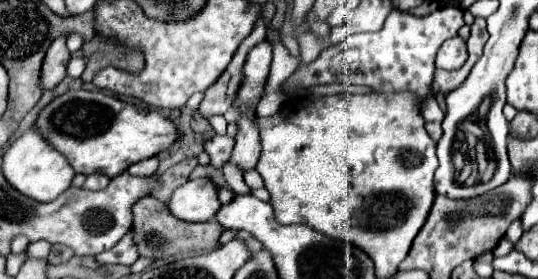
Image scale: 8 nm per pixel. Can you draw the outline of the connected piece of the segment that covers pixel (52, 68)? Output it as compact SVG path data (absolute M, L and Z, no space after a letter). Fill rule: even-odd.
M57 38L47 54L45 54L45 60L43 60L43 66L41 66L41 78L39 78L39 86L43 90L51 90L55 88L63 78L65 78L65 68L67 68L67 62L69 62L71 54L65 46L65 38Z

